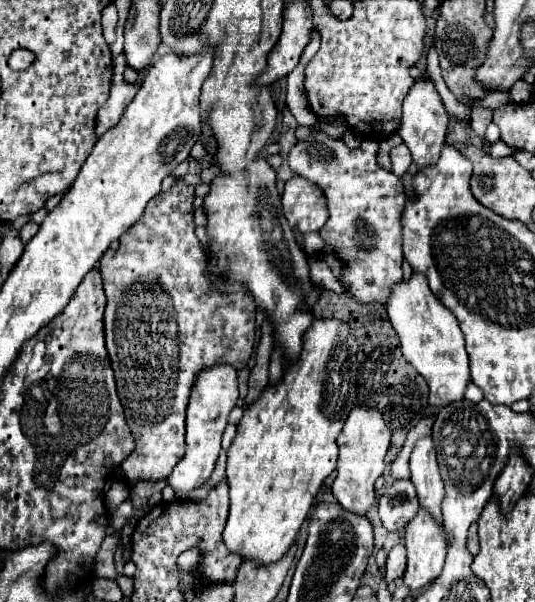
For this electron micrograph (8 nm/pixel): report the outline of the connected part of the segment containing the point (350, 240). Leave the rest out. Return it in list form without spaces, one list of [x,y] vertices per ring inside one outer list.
[[[317,135],[315,139],[297,143],[289,153],[289,165],[291,169],[313,181],[323,195],[327,197],[327,209],[329,219],[319,231],[321,239],[325,241],[323,257],[331,267],[331,273],[337,277],[337,281],[343,285],[345,293],[365,305],[387,305],[391,299],[393,287],[403,279],[403,255],[401,255],[401,211],[405,203],[405,189],[399,177],[395,177],[391,171],[385,171],[377,165],[375,155],[379,149],[379,141],[375,139],[363,139],[361,149],[349,149],[341,139],[329,139],[323,135]]]

